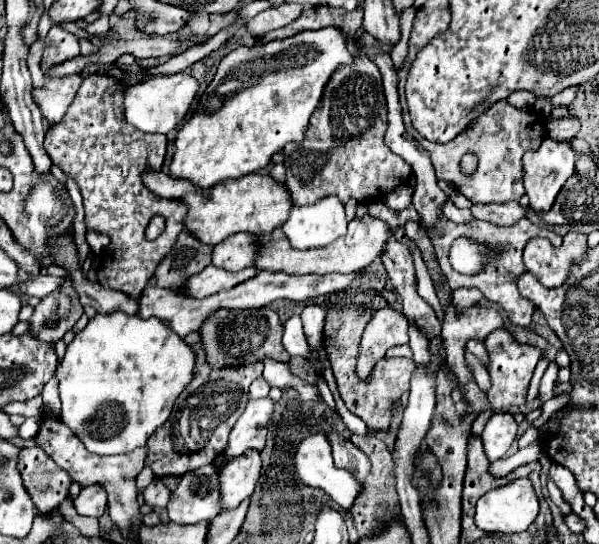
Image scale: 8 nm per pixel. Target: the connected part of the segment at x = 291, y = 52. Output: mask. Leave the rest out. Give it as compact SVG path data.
M326 27L322 31L304 31L294 39L274 41L266 45L238 47L220 61L218 73L202 93L192 119L184 121L174 139L176 149L170 163L170 177L186 179L198 189L210 189L220 181L238 179L264 169L270 163L270 157L282 151L286 143L302 141L306 123L314 107L318 107L322 87L326 87L326 79L330 79L334 67L350 63L350 59L354 59L346 51L344 35L336 27Z

